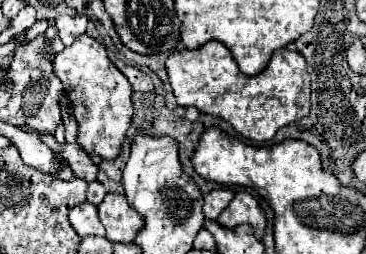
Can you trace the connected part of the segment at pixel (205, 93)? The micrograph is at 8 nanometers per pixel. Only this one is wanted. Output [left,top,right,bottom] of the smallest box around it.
[165,41,311,143]

